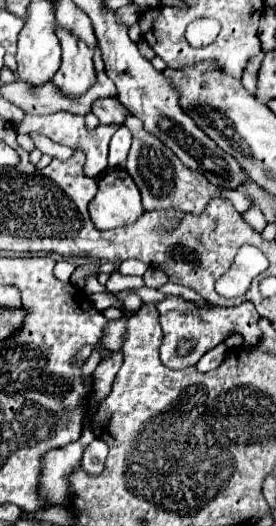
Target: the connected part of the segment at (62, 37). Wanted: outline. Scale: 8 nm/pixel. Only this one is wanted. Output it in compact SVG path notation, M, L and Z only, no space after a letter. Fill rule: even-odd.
M55 23L55 33L63 49L63 61L53 77L53 83L61 89L61 93L69 97L79 97L95 81L95 69L91 59L93 51L81 39L73 37L73 33L61 29L61 25L57 23Z

